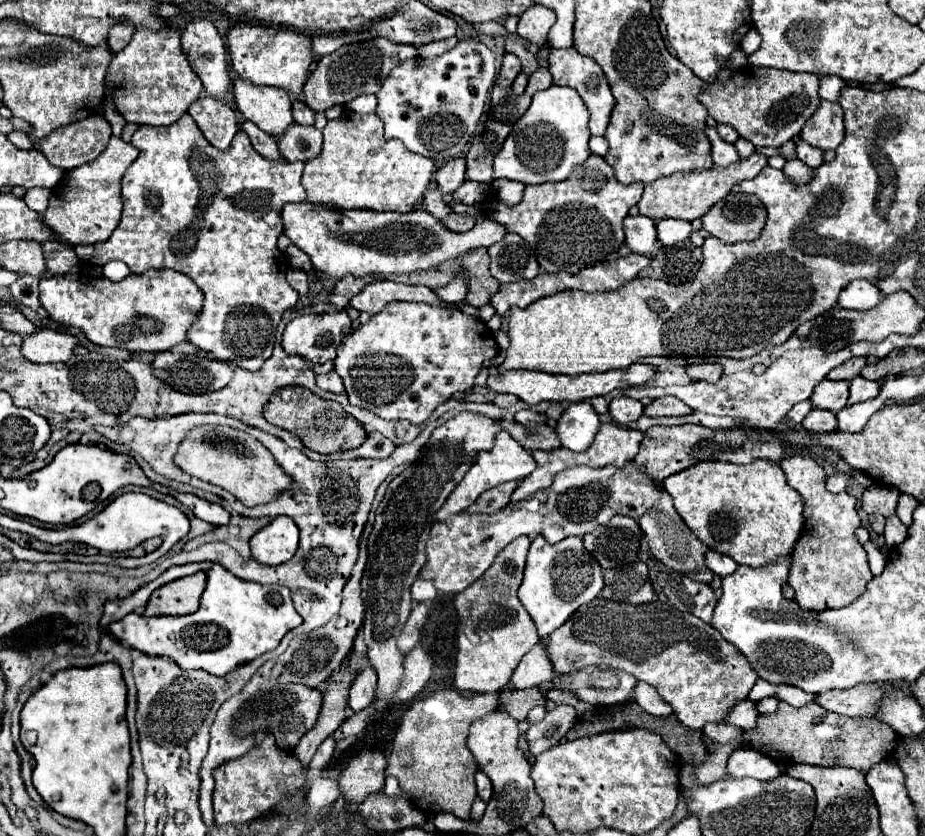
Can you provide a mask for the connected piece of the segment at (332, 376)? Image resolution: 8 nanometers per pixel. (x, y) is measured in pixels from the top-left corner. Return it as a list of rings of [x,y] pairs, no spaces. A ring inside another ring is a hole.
[[[333,370],[329,374],[317,376],[317,386],[323,388],[323,390],[327,390],[327,392],[335,392],[335,394],[341,394],[343,392],[343,380]]]

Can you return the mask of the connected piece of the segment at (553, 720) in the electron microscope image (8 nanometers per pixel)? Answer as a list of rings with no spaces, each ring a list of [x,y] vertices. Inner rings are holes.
[[[561,704],[549,710],[541,722],[531,724],[531,728],[525,732],[529,742],[529,752],[533,756],[539,756],[547,748],[559,744],[563,736],[573,728],[575,720],[577,720],[577,712],[573,706]]]

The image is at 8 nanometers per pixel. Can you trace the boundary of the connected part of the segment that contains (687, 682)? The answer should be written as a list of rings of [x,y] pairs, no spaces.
[[[595,598],[545,638],[545,650],[559,676],[597,664],[633,674],[655,686],[663,700],[673,706],[675,716],[693,730],[707,722],[723,722],[727,708],[745,700],[759,678],[749,660],[711,624],[661,600],[633,606]]]

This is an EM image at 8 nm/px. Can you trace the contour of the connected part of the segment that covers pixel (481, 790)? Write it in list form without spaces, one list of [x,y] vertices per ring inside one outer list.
[[[477,772],[475,780],[477,780],[477,796],[481,800],[489,802],[489,798],[491,798],[491,780],[483,772]]]

